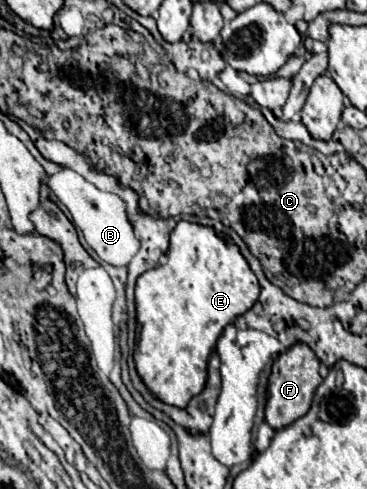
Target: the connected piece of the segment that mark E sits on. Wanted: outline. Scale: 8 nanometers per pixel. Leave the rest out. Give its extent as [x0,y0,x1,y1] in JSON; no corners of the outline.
[134,220,258,408]

